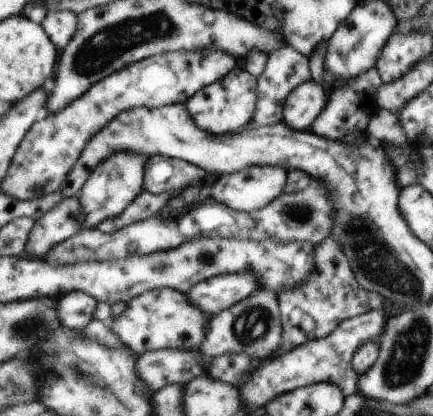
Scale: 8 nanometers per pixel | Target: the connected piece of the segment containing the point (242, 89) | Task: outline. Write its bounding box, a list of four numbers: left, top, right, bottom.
[186,64,259,135]

